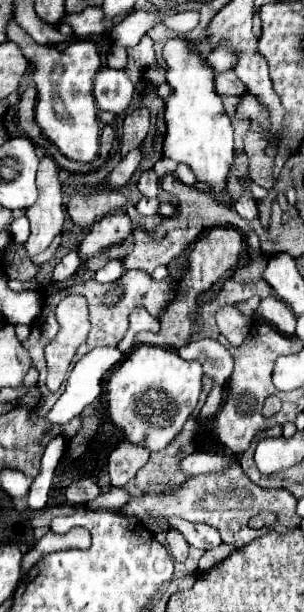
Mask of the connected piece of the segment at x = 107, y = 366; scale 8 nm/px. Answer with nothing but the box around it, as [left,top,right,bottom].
[45,346,123,424]

